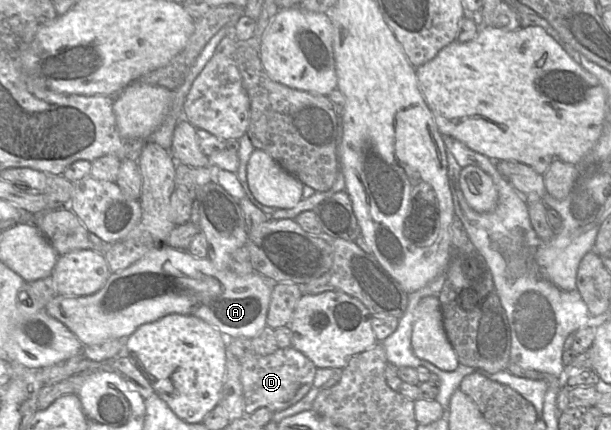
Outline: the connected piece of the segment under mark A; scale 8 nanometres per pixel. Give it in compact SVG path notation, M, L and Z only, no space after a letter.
M155 245L128 268L111 272L103 287L95 294L85 297L57 294L46 305L46 311L63 323L84 346L112 339L127 339L140 326L170 314L197 317L217 329L227 339L238 337L252 339L266 326L273 285L271 279L257 272L240 276L231 269L217 269L208 258L197 258L188 251L167 245Z

